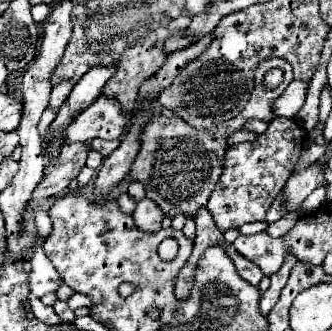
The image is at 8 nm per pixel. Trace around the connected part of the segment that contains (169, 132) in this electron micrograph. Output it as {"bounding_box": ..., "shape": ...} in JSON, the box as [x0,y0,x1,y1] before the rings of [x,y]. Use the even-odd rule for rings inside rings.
{"bounding_box":[129,59,293,217],"shape":[[[265,59],[263,63],[259,63],[259,67],[255,69],[255,89],[251,93],[249,103],[245,105],[245,111],[241,111],[241,115],[237,115],[235,119],[225,121],[219,127],[211,127],[211,129],[195,129],[189,123],[185,123],[179,117],[163,117],[163,115],[155,115],[149,119],[149,123],[143,127],[141,133],[141,149],[131,165],[129,171],[129,181],[141,181],[145,185],[145,193],[149,199],[153,199],[165,215],[175,217],[177,213],[185,213],[187,217],[195,217],[197,209],[203,207],[211,195],[211,191],[215,189],[215,183],[221,175],[221,167],[223,167],[223,155],[227,151],[227,143],[225,139],[241,129],[241,125],[247,119],[275,119],[273,113],[273,101],[287,89],[287,85],[293,81],[293,71],[291,71],[291,63],[285,59]],[[271,67],[281,67],[285,71],[283,83],[273,89],[267,91],[263,87],[263,75],[267,69]]]}

